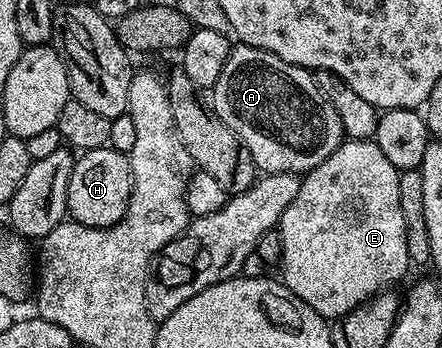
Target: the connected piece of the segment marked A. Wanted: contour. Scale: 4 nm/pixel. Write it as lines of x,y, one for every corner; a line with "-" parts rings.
242,44
232,45
225,68
221,68
221,76
217,76
217,84
210,91
209,98
215,117
220,118
243,141
249,156
253,156
256,171
263,174
289,172
302,176
324,162
345,138
341,120
337,120
337,112
333,112
326,96
317,88
314,73
304,66
289,64
268,50

